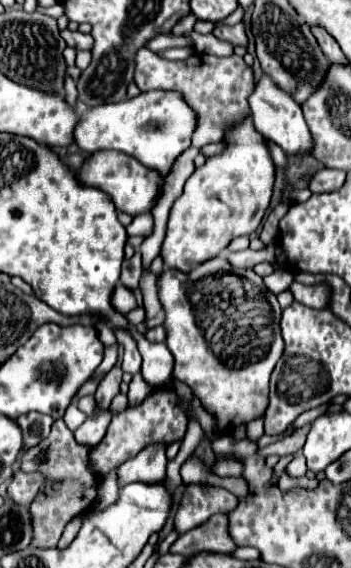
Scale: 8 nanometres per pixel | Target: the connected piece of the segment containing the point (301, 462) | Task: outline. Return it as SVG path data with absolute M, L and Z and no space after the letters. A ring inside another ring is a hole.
M303 455L295 457L287 466L286 471L292 477L304 476L307 471L306 460Z

